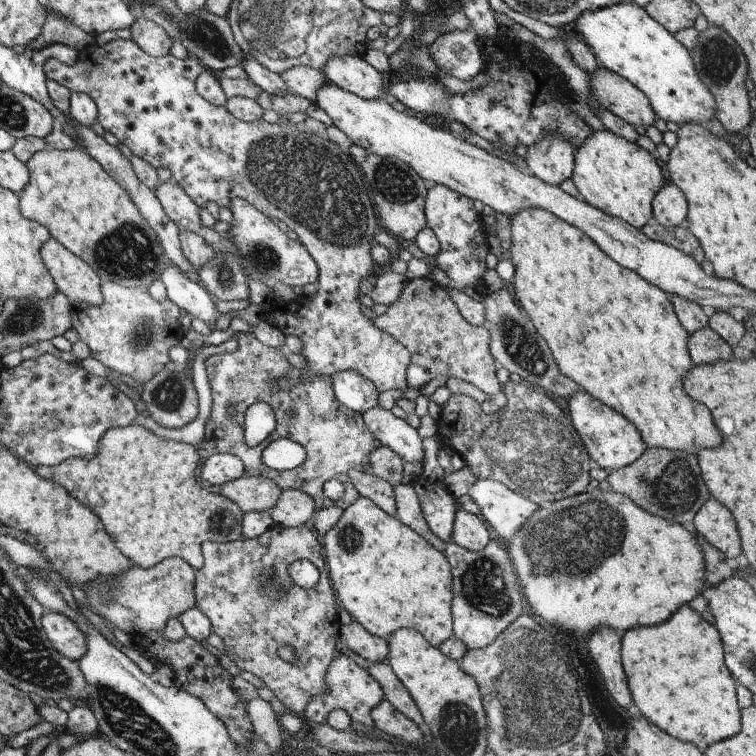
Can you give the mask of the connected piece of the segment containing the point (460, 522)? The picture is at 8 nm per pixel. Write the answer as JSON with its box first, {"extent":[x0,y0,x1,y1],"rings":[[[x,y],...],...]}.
{"extent":[452,508,492,551],"rings":[[[458,508],[453,522],[452,541],[469,551],[479,551],[492,537],[492,531],[481,516]]]}

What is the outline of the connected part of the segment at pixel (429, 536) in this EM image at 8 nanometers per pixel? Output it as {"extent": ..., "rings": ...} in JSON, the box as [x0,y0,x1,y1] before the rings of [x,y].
{"extent":[393,482,446,552],"rings":[[[401,482],[396,483],[393,485],[393,489],[397,502],[396,517],[443,552],[446,543],[440,540],[427,525],[421,511],[419,496],[414,490],[412,483],[408,485]]]}

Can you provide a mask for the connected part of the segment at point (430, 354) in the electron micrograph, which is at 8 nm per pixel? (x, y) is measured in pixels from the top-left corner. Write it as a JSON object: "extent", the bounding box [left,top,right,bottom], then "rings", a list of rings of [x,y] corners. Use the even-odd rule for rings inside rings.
{"extent":[373,277,507,413],"rings":[[[428,277],[408,280],[398,300],[389,305],[386,314],[373,321],[377,328],[391,334],[399,344],[403,344],[410,351],[408,386],[422,389],[432,378],[445,374],[461,378],[480,388],[486,394],[486,400],[482,403],[484,412],[495,413],[506,406],[507,396],[496,377],[498,364],[489,349],[490,333],[484,324],[470,324],[460,314],[447,288],[441,287]]]}

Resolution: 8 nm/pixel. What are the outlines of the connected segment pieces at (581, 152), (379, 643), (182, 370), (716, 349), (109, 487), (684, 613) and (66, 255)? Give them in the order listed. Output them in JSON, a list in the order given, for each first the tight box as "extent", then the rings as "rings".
[{"extent":[571,129,664,229],"rings":[[[608,129],[594,131],[575,150],[575,167],[571,176],[579,194],[586,198],[586,202],[593,207],[599,208],[606,214],[625,220],[628,224],[641,229],[648,224],[653,217],[652,201],[656,193],[664,186],[664,176],[658,165],[656,158],[652,154],[640,147],[638,143],[630,142],[624,137],[618,136]]]},{"extent":[339,621,389,663],"rings":[[[358,621],[341,625],[339,636],[340,646],[346,645],[372,663],[386,662],[389,655],[388,640],[369,633]]]},{"extent":[141,365,198,429],"rings":[[[179,365],[174,371],[162,369],[142,384],[141,397],[152,417],[159,425],[169,429],[182,428],[198,416],[198,394],[192,381],[192,368]]]},{"extent":[687,326,734,365],"rings":[[[709,326],[689,334],[687,349],[694,365],[709,365],[734,357],[732,346]]]},{"extent":[35,423,243,570],"rings":[[[134,423],[126,425],[125,427],[114,427],[109,428],[105,432],[104,438],[100,442],[98,447],[97,455],[90,460],[86,458],[72,458],[66,459],[64,463],[60,463],[51,467],[42,465],[41,467],[35,468],[37,473],[46,480],[54,481],[55,483],[61,484],[72,496],[75,496],[82,504],[85,504],[88,508],[101,517],[101,521],[105,525],[106,532],[113,537],[114,544],[121,549],[124,556],[130,557],[133,563],[147,569],[156,566],[159,562],[162,562],[168,557],[180,557],[186,560],[190,566],[193,566],[195,570],[203,567],[204,559],[202,554],[202,543],[206,541],[212,541],[213,543],[229,543],[240,538],[243,538],[243,510],[233,501],[227,498],[227,496],[219,495],[216,493],[208,492],[208,490],[202,488],[196,481],[196,468],[198,468],[198,462],[200,462],[200,456],[198,455],[198,448],[194,445],[177,441],[177,440],[166,440],[160,438],[157,434],[154,434],[149,428],[144,425]]]},{"extent":[621,605,741,752],"rings":[[[689,605],[681,606],[666,622],[629,628],[621,638],[621,657],[632,700],[644,716],[669,735],[695,744],[704,752],[712,743],[736,736],[741,729],[741,709],[732,673],[725,663],[718,629]]]},{"extent":[41,238,103,306],"rings":[[[50,238],[41,248],[41,257],[57,284],[57,290],[73,303],[82,302],[94,306],[103,303],[101,277],[61,241]]]}]

